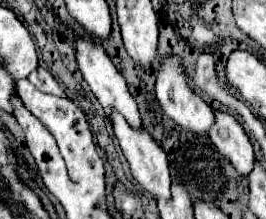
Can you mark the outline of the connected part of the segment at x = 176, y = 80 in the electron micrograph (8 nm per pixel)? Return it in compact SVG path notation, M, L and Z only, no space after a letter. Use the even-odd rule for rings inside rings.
M176 57L162 59L160 63L162 63L162 67L160 67L160 73L158 73L158 79L156 79L154 93L156 93L156 101L160 103L160 107L166 113L166 117L170 117L174 123L178 123L182 129L188 129L194 135L200 135L200 137L208 135L210 127L214 125L212 107L200 95L190 91L184 67L182 67L182 63Z

